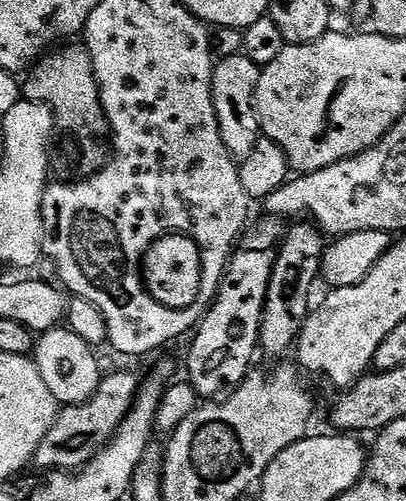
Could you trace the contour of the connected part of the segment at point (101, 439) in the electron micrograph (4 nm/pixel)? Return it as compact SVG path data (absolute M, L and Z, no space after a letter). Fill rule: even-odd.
M121 370L118 374L106 373L101 379L99 388L83 404L64 407L53 421L53 427L43 436L37 449L35 466L41 472L50 470L80 470L111 441L119 424L127 416L137 395L139 378L129 370Z

